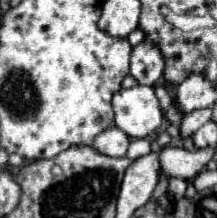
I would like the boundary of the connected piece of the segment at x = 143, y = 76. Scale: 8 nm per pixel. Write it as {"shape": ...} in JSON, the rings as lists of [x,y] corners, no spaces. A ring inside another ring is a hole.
{"shape":[[[139,43],[131,53],[131,75],[137,79],[139,85],[155,85],[163,77],[165,61],[161,51],[149,43]]]}

